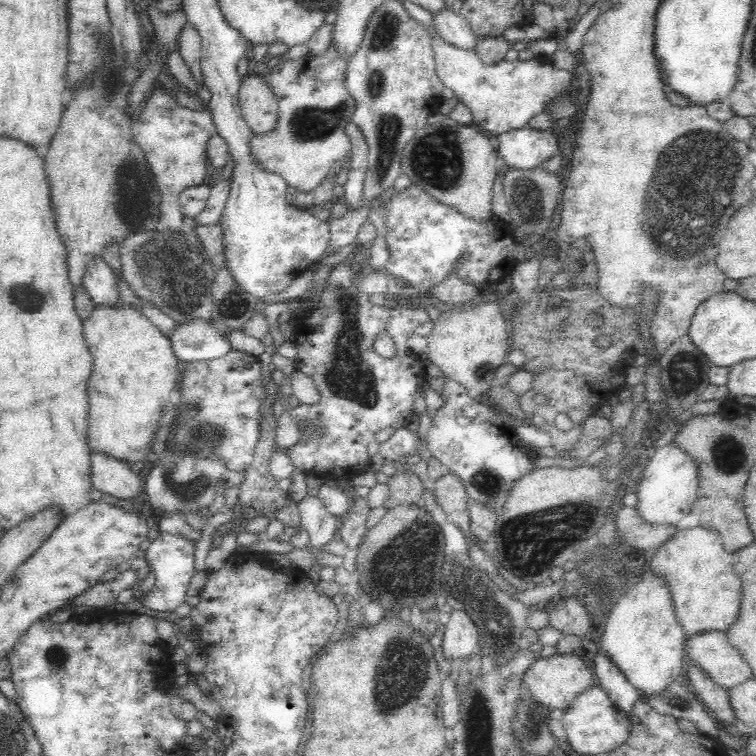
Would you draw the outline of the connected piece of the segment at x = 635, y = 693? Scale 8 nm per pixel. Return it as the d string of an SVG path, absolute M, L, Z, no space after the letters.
M598 645L595 650L594 663L596 670L594 676L598 684L611 696L612 702L626 714L630 714L632 706L641 696L639 690L628 682L624 673L614 664L614 661Z

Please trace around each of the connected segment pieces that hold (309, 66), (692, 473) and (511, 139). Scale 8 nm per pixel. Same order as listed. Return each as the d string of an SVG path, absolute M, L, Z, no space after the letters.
M332 42L322 56L313 56L308 52L298 60L281 60L276 58L269 64L270 72L265 76L278 103L278 118L272 130L264 134L250 132L250 155L264 171L282 177L290 190L311 193L329 173L332 165L338 163L346 170L350 164L352 143L347 135L347 124L352 120L356 101L346 89L346 72L348 57L342 56L338 45Z
M672 438L668 444L656 448L643 471L643 477L637 486L638 513L648 523L678 525L687 516L698 497L699 468L696 459L680 448Z
M526 126L495 136L497 153L502 155L506 168L534 168L558 154L559 136L553 131L536 130Z

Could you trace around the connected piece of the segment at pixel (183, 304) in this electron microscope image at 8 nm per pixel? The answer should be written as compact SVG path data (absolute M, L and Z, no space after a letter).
M140 230L128 234L118 242L121 276L132 286L140 300L152 302L175 322L190 318L211 318L213 308L212 282L216 268L204 254L202 244L190 233L187 237L181 230Z

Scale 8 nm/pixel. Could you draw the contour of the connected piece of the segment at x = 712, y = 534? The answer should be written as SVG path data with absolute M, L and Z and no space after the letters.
M700 525L695 528L678 530L676 536L673 536L662 548L656 550L654 557L650 560L649 568L659 572L666 579L673 598L675 615L686 638L708 632L726 633L738 620L743 595L742 581L734 572L731 554L724 549L718 531L706 530Z

